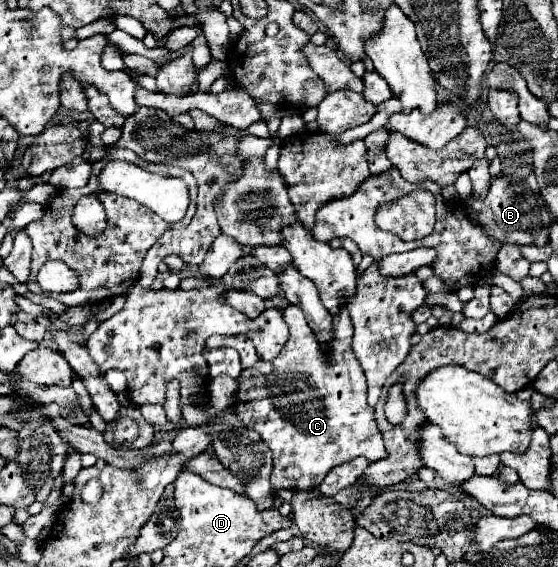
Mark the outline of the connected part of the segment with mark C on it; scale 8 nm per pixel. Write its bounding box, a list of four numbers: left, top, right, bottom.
[234,306,388,490]

